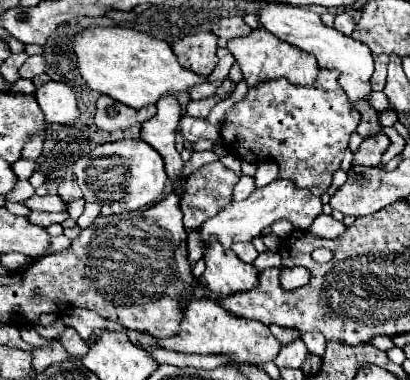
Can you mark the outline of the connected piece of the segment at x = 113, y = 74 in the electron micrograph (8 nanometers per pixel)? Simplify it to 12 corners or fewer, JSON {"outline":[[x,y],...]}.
{"outline":[[83,28],[87,88],[131,108],[205,82],[167,42],[133,28]]}

